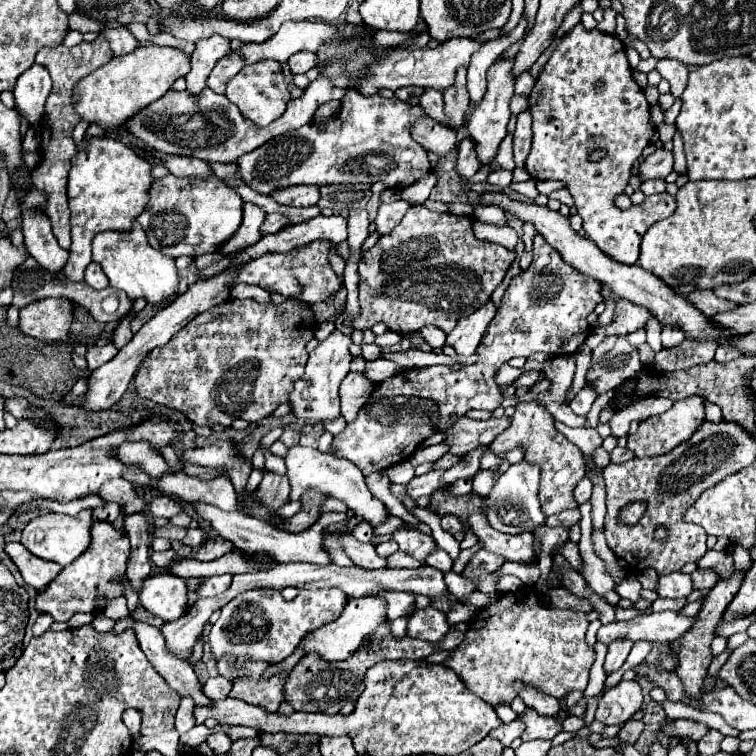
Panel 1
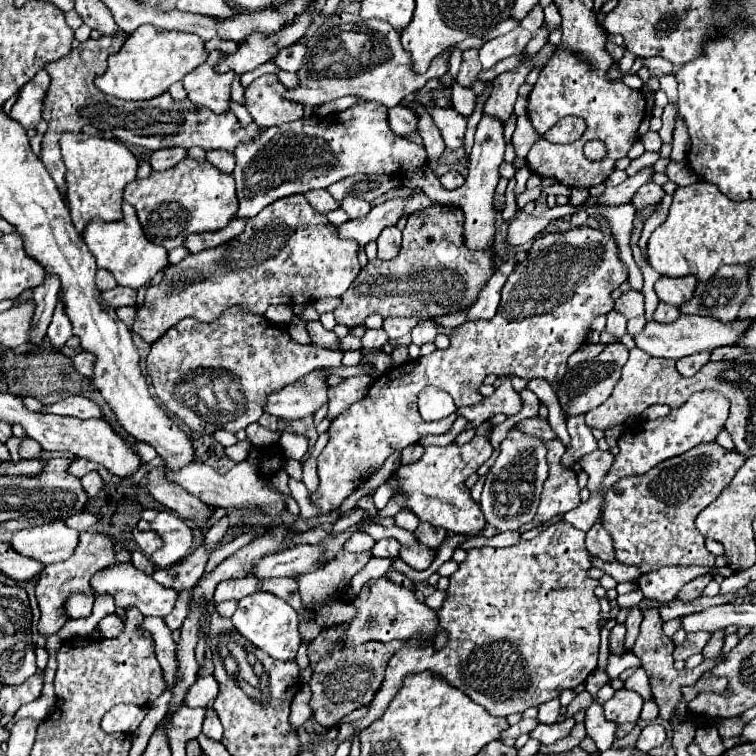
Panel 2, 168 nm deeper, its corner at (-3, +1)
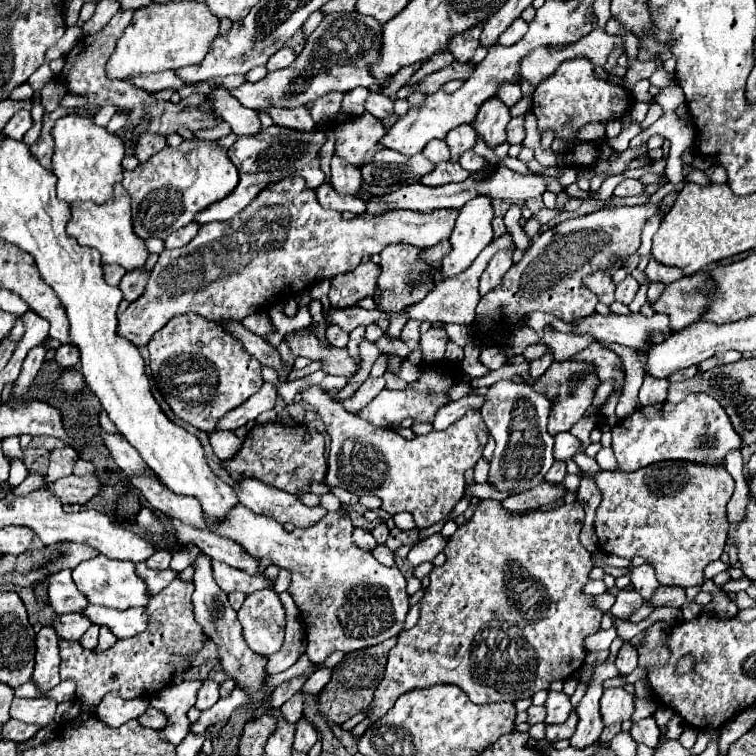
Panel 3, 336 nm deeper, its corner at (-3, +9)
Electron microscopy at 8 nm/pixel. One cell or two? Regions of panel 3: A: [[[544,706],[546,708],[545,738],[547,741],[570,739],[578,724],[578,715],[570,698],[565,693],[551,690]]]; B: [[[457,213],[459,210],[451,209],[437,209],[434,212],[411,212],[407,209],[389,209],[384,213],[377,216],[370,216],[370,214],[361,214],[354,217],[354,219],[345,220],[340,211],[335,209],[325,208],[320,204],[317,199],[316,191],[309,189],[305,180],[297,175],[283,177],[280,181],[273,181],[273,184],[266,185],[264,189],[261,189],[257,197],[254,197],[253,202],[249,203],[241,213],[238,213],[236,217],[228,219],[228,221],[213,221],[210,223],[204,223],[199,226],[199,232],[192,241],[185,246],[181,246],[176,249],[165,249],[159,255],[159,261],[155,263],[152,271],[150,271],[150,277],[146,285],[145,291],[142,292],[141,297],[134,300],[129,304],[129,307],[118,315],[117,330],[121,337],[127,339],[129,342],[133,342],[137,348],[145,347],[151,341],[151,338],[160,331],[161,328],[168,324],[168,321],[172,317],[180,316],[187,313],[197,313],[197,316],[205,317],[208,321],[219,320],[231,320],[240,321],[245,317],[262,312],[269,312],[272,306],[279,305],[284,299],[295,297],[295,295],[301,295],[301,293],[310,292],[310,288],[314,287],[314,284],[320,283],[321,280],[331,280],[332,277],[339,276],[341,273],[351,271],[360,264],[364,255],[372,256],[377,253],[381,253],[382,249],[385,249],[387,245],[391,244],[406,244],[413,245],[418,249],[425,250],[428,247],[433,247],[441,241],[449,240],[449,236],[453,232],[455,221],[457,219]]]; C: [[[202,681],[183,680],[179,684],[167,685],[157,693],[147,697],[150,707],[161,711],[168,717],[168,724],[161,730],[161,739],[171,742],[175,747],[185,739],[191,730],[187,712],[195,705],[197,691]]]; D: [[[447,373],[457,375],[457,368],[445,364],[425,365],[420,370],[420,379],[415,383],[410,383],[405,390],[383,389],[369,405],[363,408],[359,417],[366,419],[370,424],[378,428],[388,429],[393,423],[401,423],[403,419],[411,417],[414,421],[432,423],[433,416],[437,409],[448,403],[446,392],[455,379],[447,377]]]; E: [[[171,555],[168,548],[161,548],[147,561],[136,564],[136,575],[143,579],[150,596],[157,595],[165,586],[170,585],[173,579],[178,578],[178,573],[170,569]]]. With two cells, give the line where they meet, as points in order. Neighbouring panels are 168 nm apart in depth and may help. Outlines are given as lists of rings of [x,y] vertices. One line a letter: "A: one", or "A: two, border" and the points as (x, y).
A: two, border (574, 710), (560, 724), (546, 725)
B: one
C: one
D: one
E: two, border (144, 561), (146, 565), (154, 569), (169, 568)

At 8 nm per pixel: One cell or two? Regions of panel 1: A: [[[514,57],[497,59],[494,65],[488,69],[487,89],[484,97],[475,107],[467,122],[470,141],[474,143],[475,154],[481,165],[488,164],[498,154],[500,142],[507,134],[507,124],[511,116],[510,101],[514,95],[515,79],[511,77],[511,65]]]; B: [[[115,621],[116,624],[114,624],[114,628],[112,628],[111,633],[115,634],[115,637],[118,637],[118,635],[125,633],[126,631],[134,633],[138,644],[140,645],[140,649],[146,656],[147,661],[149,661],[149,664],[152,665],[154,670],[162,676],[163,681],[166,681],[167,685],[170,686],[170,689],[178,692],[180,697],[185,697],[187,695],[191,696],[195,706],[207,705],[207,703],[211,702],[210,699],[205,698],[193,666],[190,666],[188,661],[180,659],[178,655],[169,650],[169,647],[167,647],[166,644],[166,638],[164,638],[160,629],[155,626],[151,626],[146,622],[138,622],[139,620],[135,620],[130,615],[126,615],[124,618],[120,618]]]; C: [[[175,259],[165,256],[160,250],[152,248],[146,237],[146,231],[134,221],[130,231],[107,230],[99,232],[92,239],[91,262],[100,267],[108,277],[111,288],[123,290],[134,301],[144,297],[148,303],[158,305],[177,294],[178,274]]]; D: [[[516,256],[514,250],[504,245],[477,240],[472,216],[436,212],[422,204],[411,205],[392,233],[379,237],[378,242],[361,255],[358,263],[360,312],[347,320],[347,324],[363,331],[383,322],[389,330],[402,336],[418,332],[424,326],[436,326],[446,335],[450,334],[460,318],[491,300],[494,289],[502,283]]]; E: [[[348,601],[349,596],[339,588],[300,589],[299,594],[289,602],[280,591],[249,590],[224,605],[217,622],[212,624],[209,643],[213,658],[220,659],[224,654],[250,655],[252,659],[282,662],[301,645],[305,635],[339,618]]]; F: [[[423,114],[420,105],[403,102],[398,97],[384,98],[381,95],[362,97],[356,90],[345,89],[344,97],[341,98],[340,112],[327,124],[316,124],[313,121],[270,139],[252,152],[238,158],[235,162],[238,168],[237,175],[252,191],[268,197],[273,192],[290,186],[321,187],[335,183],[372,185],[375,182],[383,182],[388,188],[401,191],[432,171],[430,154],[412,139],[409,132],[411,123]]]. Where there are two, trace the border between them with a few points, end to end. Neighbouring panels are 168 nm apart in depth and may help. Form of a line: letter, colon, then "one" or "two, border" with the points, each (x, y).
A: one
B: one
C: one
D: one
E: one
F: one

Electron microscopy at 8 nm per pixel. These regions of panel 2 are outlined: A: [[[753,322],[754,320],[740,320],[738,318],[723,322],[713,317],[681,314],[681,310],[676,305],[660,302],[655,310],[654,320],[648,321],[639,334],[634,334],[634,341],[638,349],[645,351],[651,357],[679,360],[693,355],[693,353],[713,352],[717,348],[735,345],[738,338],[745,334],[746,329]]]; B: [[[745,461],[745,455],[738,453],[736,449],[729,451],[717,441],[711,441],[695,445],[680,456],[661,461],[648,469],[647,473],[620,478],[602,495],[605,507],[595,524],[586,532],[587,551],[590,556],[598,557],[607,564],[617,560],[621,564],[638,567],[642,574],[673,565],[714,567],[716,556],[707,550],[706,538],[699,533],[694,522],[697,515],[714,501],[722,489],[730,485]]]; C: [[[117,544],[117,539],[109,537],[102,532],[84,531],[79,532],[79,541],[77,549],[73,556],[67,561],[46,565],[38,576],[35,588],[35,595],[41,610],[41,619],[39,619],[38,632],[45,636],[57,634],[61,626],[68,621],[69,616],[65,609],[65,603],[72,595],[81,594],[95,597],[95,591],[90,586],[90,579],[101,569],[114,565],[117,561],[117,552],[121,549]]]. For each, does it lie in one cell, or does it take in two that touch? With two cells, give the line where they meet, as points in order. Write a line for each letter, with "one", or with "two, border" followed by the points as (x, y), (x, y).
A: two, border (681, 314), (673, 321), (653, 320)
B: two, border (601, 513), (603, 526), (612, 538), (614, 557), (616, 559)
C: one

